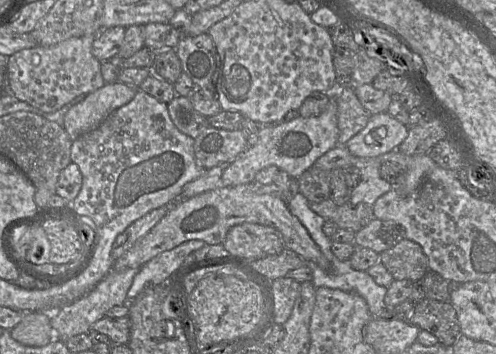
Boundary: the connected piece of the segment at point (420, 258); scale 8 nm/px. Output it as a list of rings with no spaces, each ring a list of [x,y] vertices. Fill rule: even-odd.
[[[407,238],[380,254],[380,262],[394,280],[416,282],[428,272],[428,260],[421,246]]]

